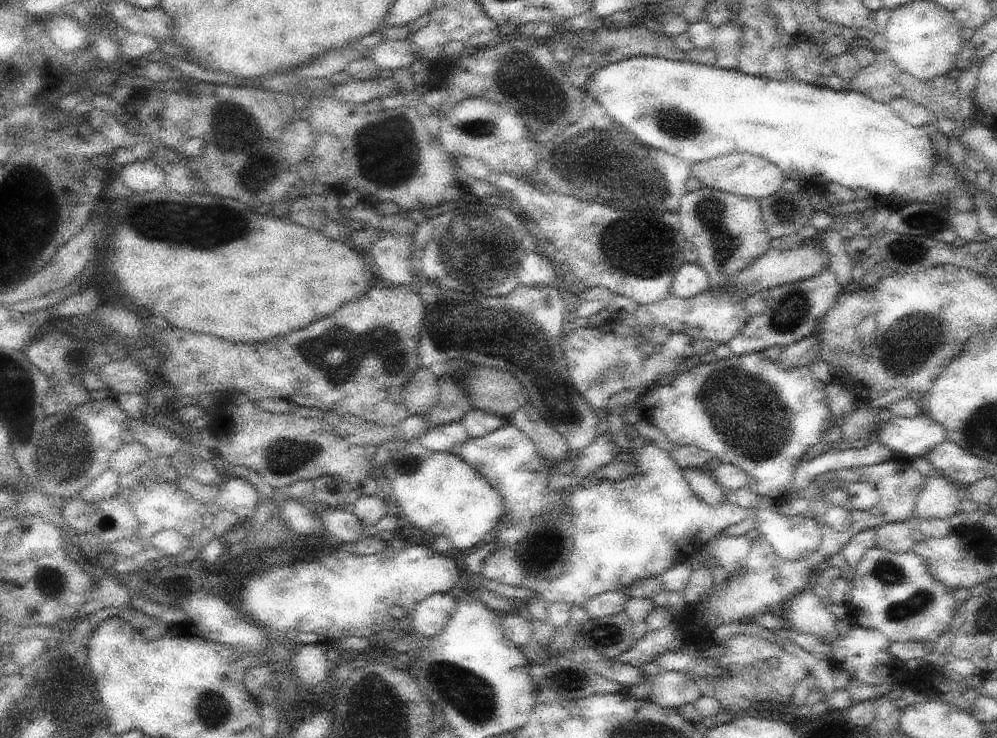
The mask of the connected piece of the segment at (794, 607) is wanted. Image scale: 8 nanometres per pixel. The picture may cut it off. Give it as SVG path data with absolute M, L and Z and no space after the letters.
M811 587L791 596L781 608L783 617L788 618L800 633L812 634L823 642L834 640L838 636L837 617L823 605Z

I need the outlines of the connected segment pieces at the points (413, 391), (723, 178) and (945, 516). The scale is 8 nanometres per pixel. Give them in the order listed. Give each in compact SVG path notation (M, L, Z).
M418 369L405 386L404 404L411 415L426 416L438 403L440 383L430 369Z
M736 151L706 162L696 163L691 167L692 177L702 182L702 186L757 199L776 194L782 189L782 184L784 184L786 179L781 168L767 158L752 153L739 153Z
M925 475L925 485L916 501L916 521L940 519L948 521L957 512L962 512L963 492L953 481L941 476Z

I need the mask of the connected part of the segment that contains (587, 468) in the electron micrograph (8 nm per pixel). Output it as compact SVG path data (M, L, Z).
M607 431L572 460L574 474L580 478L584 476L587 478L585 480L588 480L588 476L598 472L604 464L610 464L620 453L621 448Z

